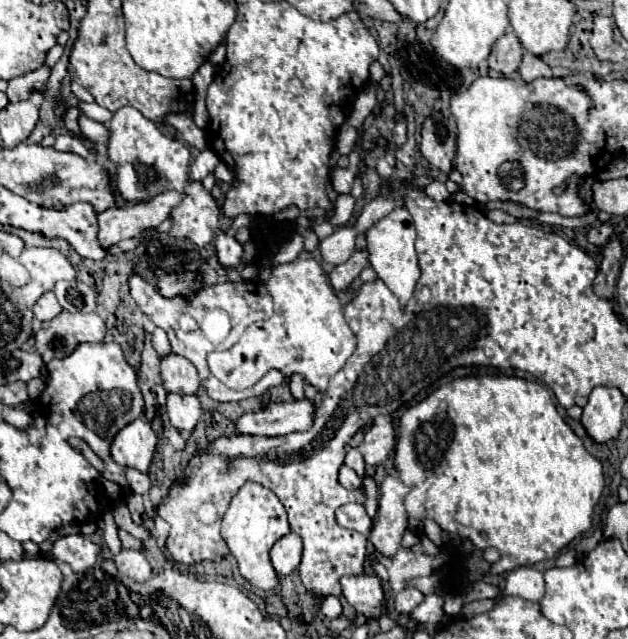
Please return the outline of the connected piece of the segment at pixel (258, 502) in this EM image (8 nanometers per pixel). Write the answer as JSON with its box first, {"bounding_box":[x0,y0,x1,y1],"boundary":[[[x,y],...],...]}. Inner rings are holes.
{"bounding_box":[221,484,289,590],"boundary":[[[245,484],[231,500],[227,514],[223,516],[221,522],[221,536],[229,546],[231,556],[237,560],[239,574],[259,590],[273,590],[279,584],[279,576],[271,564],[269,550],[273,544],[289,534],[289,522],[287,522],[287,512],[279,498],[269,490],[259,484]]]}

